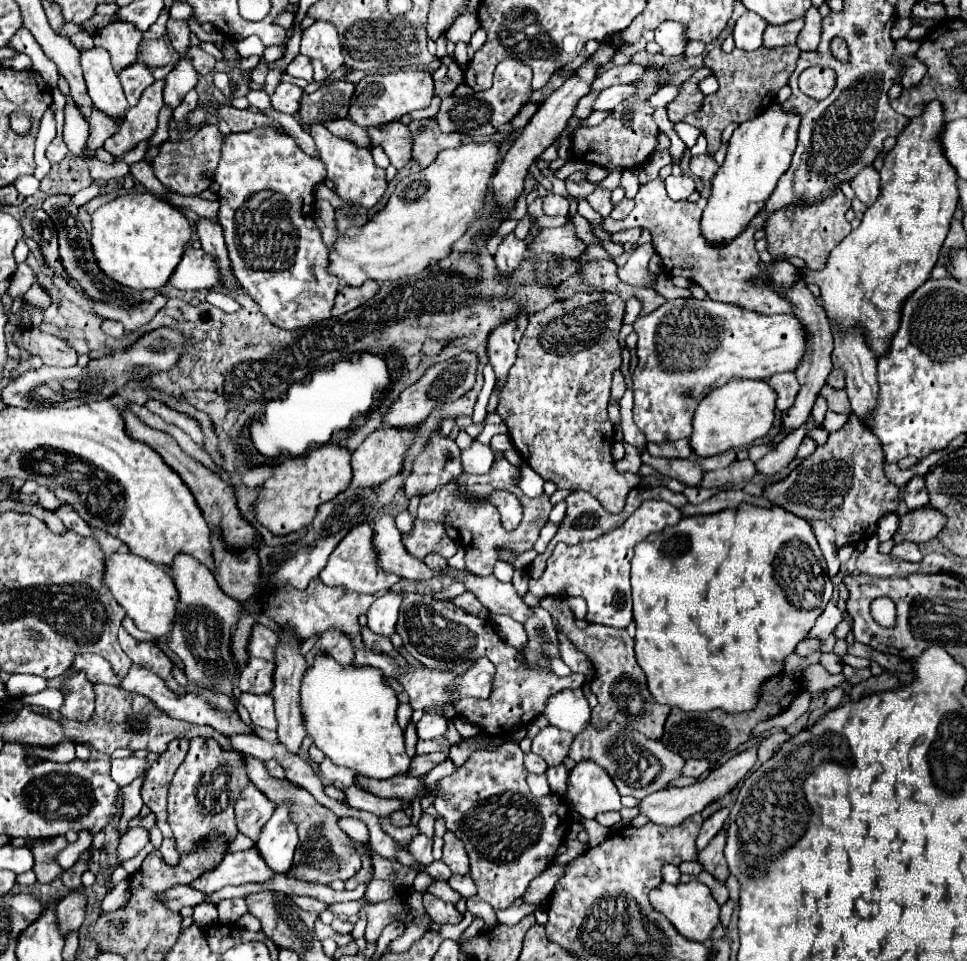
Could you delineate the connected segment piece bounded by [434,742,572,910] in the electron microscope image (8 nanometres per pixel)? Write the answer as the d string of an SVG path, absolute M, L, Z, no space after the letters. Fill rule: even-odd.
M504 742L492 752L472 752L466 764L448 778L442 778L436 788L434 808L446 820L446 828L454 832L466 846L470 856L470 876L478 886L478 896L486 900L495 910L504 910L520 896L524 896L528 884L548 868L554 860L558 846L564 842L566 832L570 830L570 812L564 800L556 794L548 794L546 798L536 798L530 794L526 784L524 770L524 752L516 742ZM498 782L508 782L508 788L498 790Z

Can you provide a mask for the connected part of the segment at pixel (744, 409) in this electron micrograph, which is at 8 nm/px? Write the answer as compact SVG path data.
M730 380L726 386L712 390L696 408L692 418L692 452L696 458L716 456L730 448L742 448L764 438L774 422L776 392L762 380Z

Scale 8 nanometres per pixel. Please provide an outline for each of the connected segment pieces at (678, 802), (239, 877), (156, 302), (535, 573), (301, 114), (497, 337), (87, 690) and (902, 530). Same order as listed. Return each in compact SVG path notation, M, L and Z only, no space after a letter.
M758 744L750 746L744 752L738 752L726 764L722 764L720 768L710 772L710 776L706 780L702 780L702 782L696 782L696 784L686 786L686 788L666 788L666 790L660 790L660 792L654 792L654 794L646 796L640 802L640 812L646 814L654 824L662 824L662 826L676 826L676 824L684 822L688 816L692 816L696 812L702 812L708 804L712 804L718 798L726 796L746 776L746 772L754 766L756 750L758 750Z
M244 850L244 852L232 852L222 858L222 862L198 876L194 882L190 882L190 888L196 888L200 892L216 892L224 886L236 886L246 882L266 882L272 878L272 870L264 864L258 850Z
M66 274L66 278L68 278L68 284L92 306L92 310L96 310L102 318L114 318L114 320L118 320L118 322L122 322L124 324L124 328L126 328L126 332L130 334L130 332L134 332L134 330L138 330L140 326L144 326L144 324L148 324L148 320L152 320L154 316L156 316L156 312L160 310L160 308L164 308L164 304L166 304L166 294L164 292L158 292L158 296L156 298L152 298L148 304L136 304L136 306L132 306L132 308L120 308L120 306L110 306L110 304L104 304L104 302L96 302L96 300L92 300L92 298L88 298L82 290L80 290L80 286L76 284L76 282L72 282L70 280L70 276Z
M634 488L632 492L630 492L630 496L626 498L626 506L624 506L624 510L620 512L620 514L616 514L616 516L612 516L612 514L608 514L590 494L586 494L586 492L572 492L568 498L566 498L566 502L568 502L568 510L566 510L566 522L562 524L562 528L558 530L558 534L552 538L552 542L548 544L548 548L546 548L546 552L544 554L538 554L536 556L536 560L530 564L530 578L540 578L542 576L542 572L544 572L544 562L548 560L548 556L552 554L552 550L554 550L554 546L558 544L558 542L566 542L566 544L580 544L580 542L588 542L588 540L594 540L594 538L598 538L600 534L606 534L606 532L610 532L610 530L614 530L614 528L618 528L644 500L648 500L648 498L660 498L660 500L666 500L668 504L672 504L672 506L676 506L676 508L682 508L684 504L686 504L686 498L682 496L682 494L674 494L674 492L670 492L668 488L654 488L654 490L650 490L650 488Z
M344 80L324 84L316 92L304 94L300 98L300 108L298 108L298 118L302 128L308 130L312 124L346 118L352 94L354 94L354 84Z
M520 314L516 318L512 318L510 322L500 324L500 328L494 328L492 336L488 336L488 358L490 358L490 364L494 366L494 372L498 378L498 388L490 396L488 412L494 412L498 406L496 396L508 376L510 366L516 360L516 350L518 350L522 334L526 330L526 324L528 324L528 314Z
M68 668L64 676L48 680L48 688L66 688L68 694L64 694L64 704L60 706L64 718L86 722L94 714L94 690L84 672L70 672Z
M934 508L912 510L904 516L900 516L900 528L894 534L894 544L900 544L900 542L914 542L914 544L930 542L944 528L944 522L946 522L946 518L940 512L936 512Z

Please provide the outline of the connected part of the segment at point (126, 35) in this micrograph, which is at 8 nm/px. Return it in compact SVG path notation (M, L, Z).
M112 22L94 32L94 46L100 46L110 54L116 72L122 72L136 62L140 40L142 32L128 22Z

